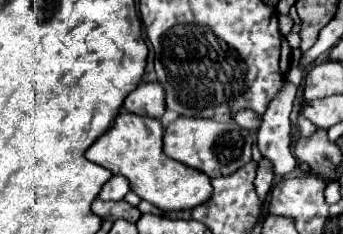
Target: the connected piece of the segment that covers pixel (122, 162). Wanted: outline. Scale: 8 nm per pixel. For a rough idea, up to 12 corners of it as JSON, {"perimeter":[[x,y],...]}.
{"perimeter":[[122,113],[86,157],[162,211],[212,197],[164,155],[156,119]]}

